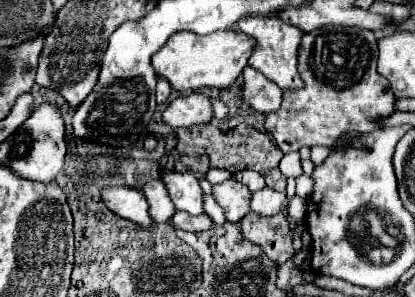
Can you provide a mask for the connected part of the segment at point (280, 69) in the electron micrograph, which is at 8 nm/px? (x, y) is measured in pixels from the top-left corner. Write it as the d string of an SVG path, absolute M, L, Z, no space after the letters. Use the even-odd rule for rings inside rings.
M245 17L237 23L239 31L255 37L257 47L253 49L253 55L249 57L249 65L255 67L257 71L261 71L267 79L271 79L273 83L277 83L283 91L295 91L301 89L301 77L297 71L297 55L299 55L299 43L303 37L303 31L299 27L293 27L277 17Z

